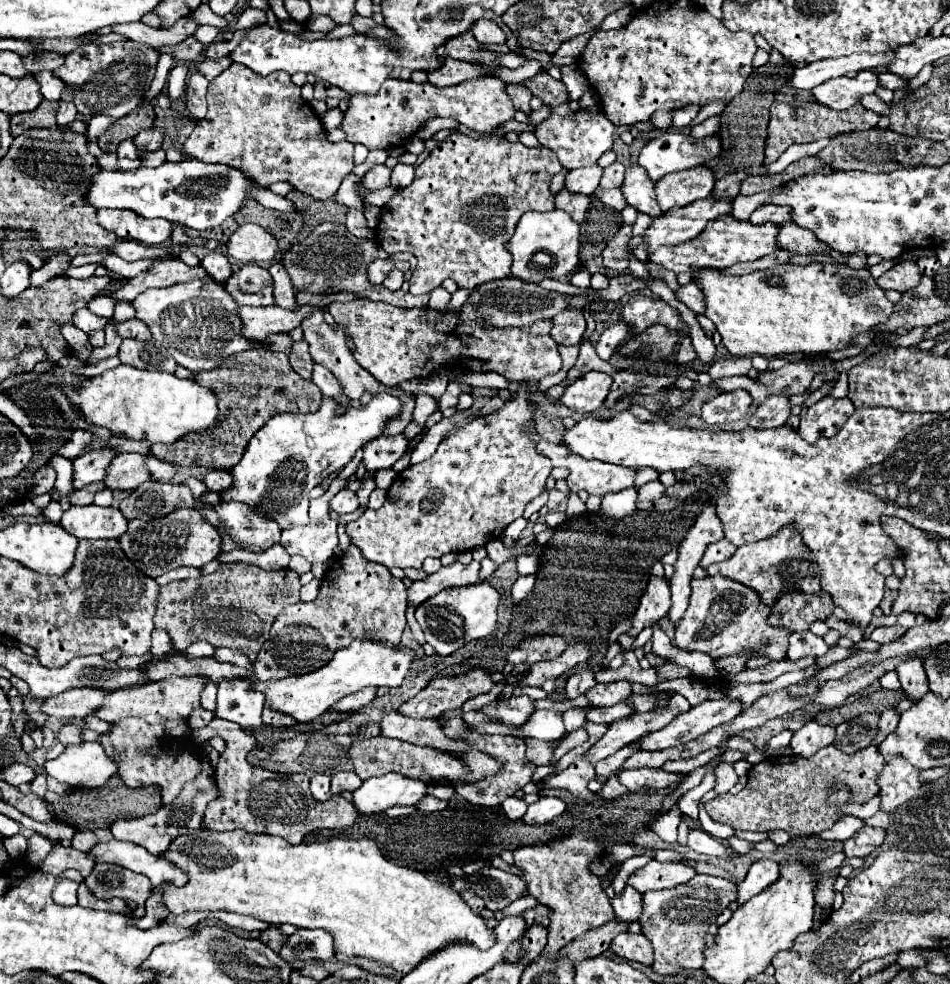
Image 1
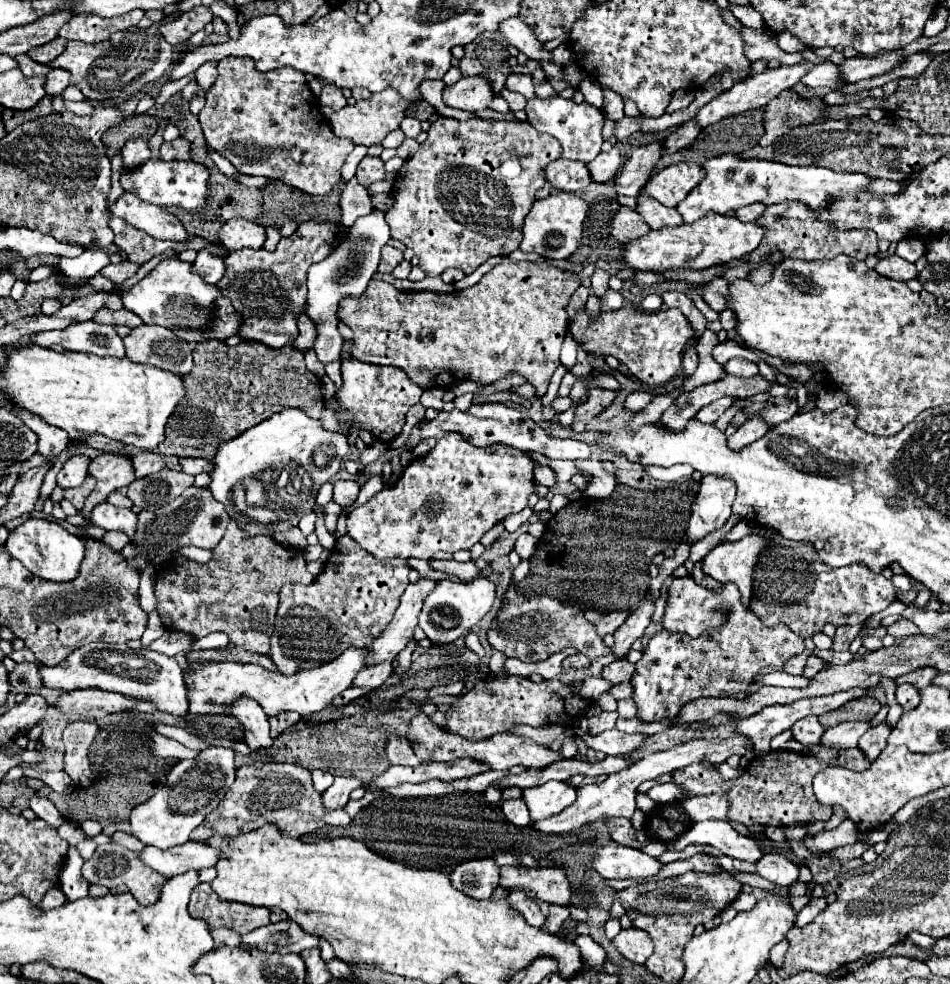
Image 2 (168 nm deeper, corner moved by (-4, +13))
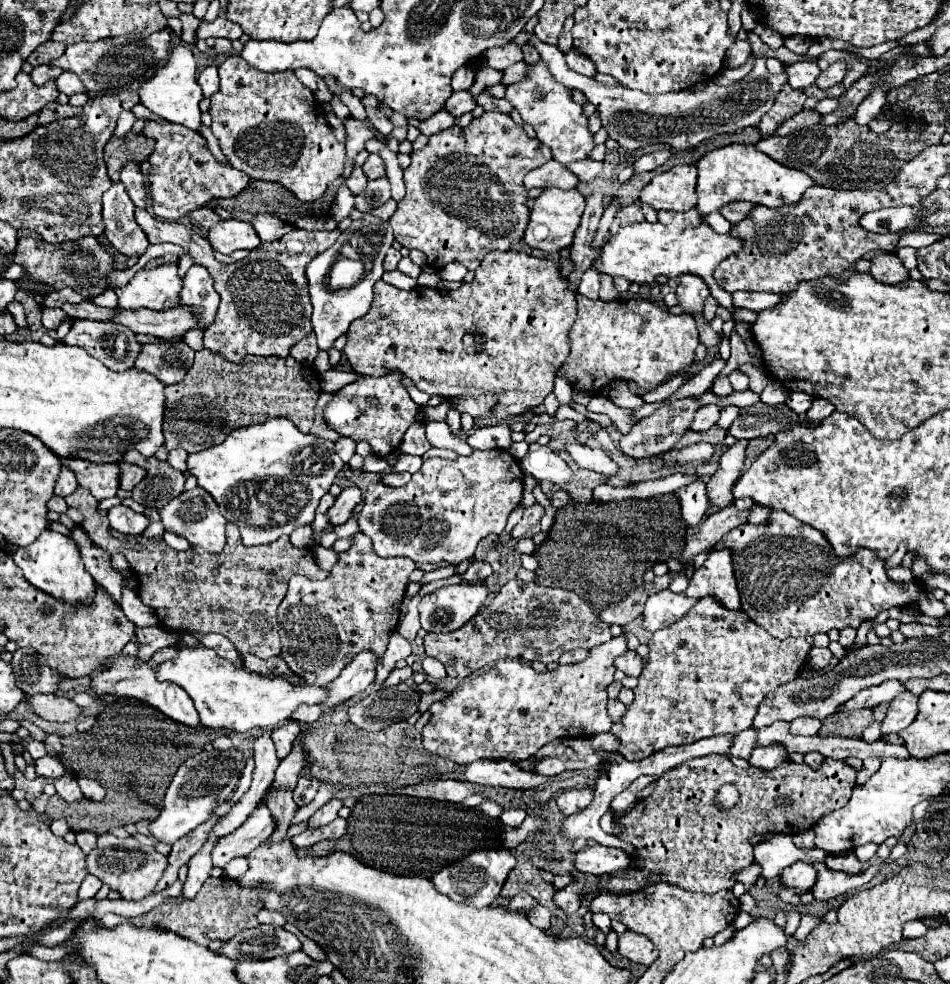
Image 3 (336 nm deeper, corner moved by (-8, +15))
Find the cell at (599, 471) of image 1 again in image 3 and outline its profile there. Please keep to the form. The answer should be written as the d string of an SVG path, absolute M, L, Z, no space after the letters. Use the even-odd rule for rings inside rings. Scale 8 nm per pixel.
M503 422L497 426L481 426L481 428L473 428L467 436L467 442L471 448L475 450L509 450L513 440L511 440L511 424Z

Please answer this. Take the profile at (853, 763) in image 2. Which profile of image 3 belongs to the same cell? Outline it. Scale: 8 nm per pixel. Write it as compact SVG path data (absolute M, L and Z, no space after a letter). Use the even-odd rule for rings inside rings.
M703 756L703 758L695 758L689 760L677 768L671 768L669 772L665 772L665 776L661 776L657 780L655 790L643 800L639 802L635 808L631 808L625 816L615 818L615 832L621 840L631 842L637 848L635 858L643 860L643 862L635 862L639 866L639 878L633 880L625 880L625 874L617 872L613 876L609 876L607 880L601 880L599 884L581 884L581 882L573 882L561 890L555 892L553 902L557 904L557 908L561 908L567 914L575 914L579 910L581 904L581 894L589 892L589 890L597 890L597 888L605 888L613 894L629 894L633 890L641 890L643 882L647 880L649 874L659 874L657 880L669 882L669 884L677 884L681 888L687 888L691 892L719 892L725 888L731 888L735 884L735 878L731 876L733 872L747 868L753 864L753 848L751 848L751 838L755 834L763 834L763 832L783 832L783 834L799 834L807 828L813 828L825 814L839 810L841 806L845 806L849 802L851 790L855 786L855 778L857 778L857 770L845 764L843 760L833 760L826 757L823 766L819 770L809 768L809 764L795 764L795 762L783 762L781 766L773 768L773 770L737 770L733 766L733 762L727 756ZM731 782L739 788L741 800L737 806L733 806L731 810L725 808L717 808L713 804L715 792L719 790L721 784Z

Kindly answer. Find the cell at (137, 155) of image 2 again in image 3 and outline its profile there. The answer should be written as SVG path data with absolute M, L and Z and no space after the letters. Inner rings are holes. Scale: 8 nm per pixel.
M129 160L123 170L121 170L121 182L125 184L129 198L133 200L135 206L145 208L147 206L147 186L145 186L145 178L141 174L141 168L137 162Z

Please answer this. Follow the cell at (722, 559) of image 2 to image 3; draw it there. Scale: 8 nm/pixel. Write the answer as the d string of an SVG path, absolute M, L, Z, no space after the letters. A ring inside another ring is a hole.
M729 548L709 552L701 568L695 568L693 580L685 590L691 598L715 594L727 608L741 608L741 596L733 570L733 554Z

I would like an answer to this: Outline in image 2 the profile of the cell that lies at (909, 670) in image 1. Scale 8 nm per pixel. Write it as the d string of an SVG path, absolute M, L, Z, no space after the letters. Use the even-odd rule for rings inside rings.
M901 684L901 686L897 686L895 698L897 698L897 704L899 704L905 712L919 706L919 690L917 690L915 686L911 686L911 684Z

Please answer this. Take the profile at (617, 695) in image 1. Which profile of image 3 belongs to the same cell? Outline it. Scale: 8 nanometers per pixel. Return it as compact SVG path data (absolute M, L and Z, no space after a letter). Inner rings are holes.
M629 650L625 656L619 656L615 660L615 668L621 670L621 672L625 672L625 676L635 676L637 678L641 674L643 660L633 650Z

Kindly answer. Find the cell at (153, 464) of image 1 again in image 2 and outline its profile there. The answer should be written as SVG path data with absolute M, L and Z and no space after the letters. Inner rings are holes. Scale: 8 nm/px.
M139 452L131 456L133 468L135 468L135 478L147 478L149 474L155 474L165 468L165 462L159 454L153 452Z

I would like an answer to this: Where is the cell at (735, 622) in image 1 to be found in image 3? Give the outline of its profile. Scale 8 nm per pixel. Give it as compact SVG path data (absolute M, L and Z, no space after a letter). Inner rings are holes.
M669 588L655 592L649 596L649 600L645 604L643 628L647 628L649 632L667 628L673 622L677 622L679 618L683 618L697 602L699 602L697 598L693 600L685 594L675 594Z

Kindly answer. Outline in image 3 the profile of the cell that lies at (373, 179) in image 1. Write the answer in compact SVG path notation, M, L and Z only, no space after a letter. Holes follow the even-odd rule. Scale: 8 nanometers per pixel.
M369 154L367 162L363 164L363 172L367 174L369 180L383 178L385 176L385 164L383 164L383 160L377 154Z

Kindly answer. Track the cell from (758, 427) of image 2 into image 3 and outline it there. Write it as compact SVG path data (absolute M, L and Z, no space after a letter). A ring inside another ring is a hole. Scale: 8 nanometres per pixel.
M737 440L733 446L729 446L721 458L719 468L707 482L707 498L711 506L717 506L719 510L733 506L733 486L741 476L741 468L745 464L745 450L749 440Z

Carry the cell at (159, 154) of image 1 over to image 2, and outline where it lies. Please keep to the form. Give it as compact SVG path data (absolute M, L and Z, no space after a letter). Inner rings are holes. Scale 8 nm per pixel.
M185 138L163 142L161 160L191 160L191 146Z

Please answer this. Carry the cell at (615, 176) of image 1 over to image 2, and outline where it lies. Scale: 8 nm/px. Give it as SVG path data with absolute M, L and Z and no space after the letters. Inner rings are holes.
M611 148L609 152L601 152L593 162L587 164L589 168L589 174L591 174L591 180L593 182L607 182L611 180L619 168L621 168L621 154L619 154L619 148Z

